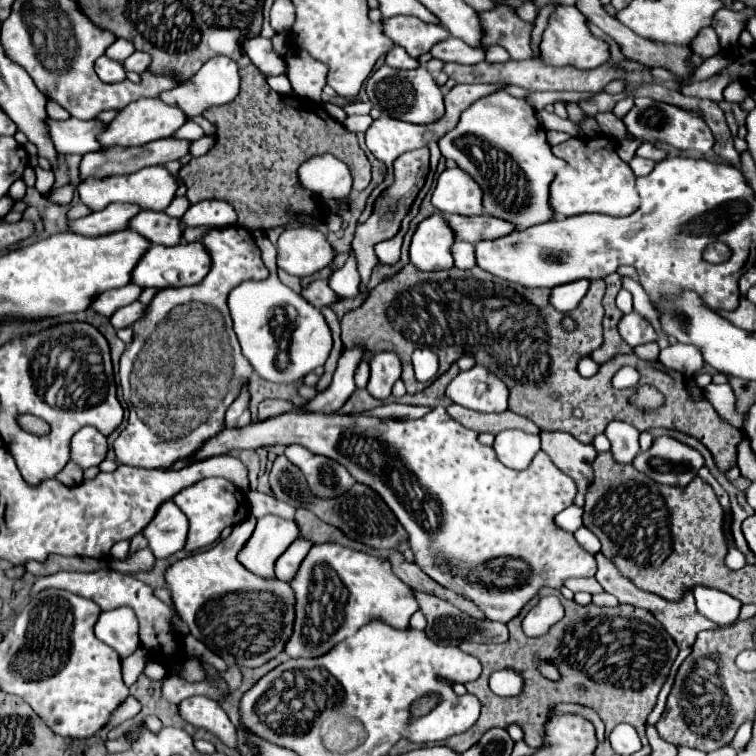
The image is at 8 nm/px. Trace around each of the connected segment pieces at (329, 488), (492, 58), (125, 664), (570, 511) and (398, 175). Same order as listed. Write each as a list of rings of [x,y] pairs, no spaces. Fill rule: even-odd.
[[[292,444],[284,450],[284,456],[302,470],[310,490],[318,498],[332,498],[344,494],[354,486],[354,476],[338,462],[328,460],[326,456],[316,456],[310,450]]]
[[[488,46],[486,60],[488,62],[506,62],[506,60],[510,60],[510,54],[506,54],[506,48],[502,48],[502,46]]]
[[[136,648],[136,652],[132,656],[128,656],[128,658],[122,660],[122,678],[124,678],[126,686],[130,686],[130,684],[136,682],[138,674],[146,666],[146,660],[148,660],[146,658],[146,650],[142,650],[142,648]]]
[[[570,506],[556,516],[556,524],[568,532],[576,532],[582,526],[582,508]]]
[[[418,148],[418,150],[412,150],[412,152],[406,152],[406,154],[398,156],[396,162],[394,162],[394,184],[380,194],[380,198],[378,198],[376,204],[374,204],[372,216],[370,216],[364,224],[358,224],[358,226],[356,226],[354,240],[352,240],[352,248],[354,248],[356,258],[358,258],[358,272],[360,272],[360,276],[362,276],[360,292],[362,292],[364,296],[366,296],[364,286],[366,286],[366,282],[368,282],[368,278],[370,278],[372,268],[376,266],[374,244],[392,238],[392,236],[400,230],[402,218],[408,214],[414,198],[418,196],[420,188],[424,186],[426,174],[428,174],[428,150],[426,150],[426,148]],[[414,190],[416,190],[416,192],[414,192]]]

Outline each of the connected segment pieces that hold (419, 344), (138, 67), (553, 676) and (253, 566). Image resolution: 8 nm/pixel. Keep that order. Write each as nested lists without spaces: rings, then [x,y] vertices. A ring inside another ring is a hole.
[[[408,264],[396,276],[380,282],[368,294],[368,298],[364,300],[364,304],[360,308],[348,312],[342,318],[342,342],[346,348],[352,348],[352,346],[362,342],[362,346],[366,346],[370,352],[384,352],[384,350],[396,352],[402,360],[402,366],[404,366],[402,380],[406,384],[408,394],[416,394],[428,386],[426,382],[418,382],[414,378],[412,352],[416,348],[430,348],[432,352],[436,352],[440,356],[442,374],[456,362],[456,356],[462,356],[462,350],[464,350],[464,354],[474,354],[476,362],[484,364],[490,372],[494,372],[498,378],[502,378],[502,382],[508,382],[510,410],[520,414],[520,416],[530,418],[532,422],[538,424],[540,430],[568,432],[576,440],[590,444],[594,440],[594,436],[602,434],[606,430],[608,422],[612,422],[612,420],[628,422],[628,424],[636,426],[638,430],[650,430],[656,426],[664,426],[664,428],[680,430],[680,432],[686,432],[686,434],[698,438],[710,452],[714,452],[714,460],[720,466],[720,470],[726,472],[728,468],[732,468],[736,464],[736,446],[742,440],[742,432],[738,428],[730,426],[728,422],[724,422],[706,398],[692,402],[690,394],[686,390],[684,376],[680,372],[676,372],[676,370],[668,372],[662,366],[662,362],[658,362],[658,360],[648,362],[648,360],[640,360],[636,354],[616,354],[610,362],[600,366],[595,376],[584,378],[578,374],[578,370],[576,370],[578,360],[582,356],[586,356],[588,352],[596,350],[596,344],[600,344],[602,318],[604,318],[604,308],[602,308],[604,290],[606,290],[604,280],[590,280],[590,288],[588,288],[586,296],[582,298],[580,306],[572,312],[572,320],[574,320],[576,328],[572,332],[568,332],[562,328],[560,314],[550,306],[550,300],[548,300],[550,290],[524,288],[524,294],[520,294],[510,286],[510,282],[506,282],[506,280],[502,280],[490,272],[484,272],[478,266],[472,270],[450,268],[450,270],[440,270],[440,272],[422,272],[422,270],[414,268],[414,264]],[[530,364],[532,364],[532,374],[526,374]],[[626,364],[638,364],[638,370],[642,374],[640,380],[652,380],[652,384],[666,396],[666,404],[660,410],[642,412],[642,410],[630,406],[628,398],[632,396],[632,390],[630,388],[628,390],[616,390],[610,384],[614,372]]]
[[[134,52],[130,58],[126,58],[124,68],[126,70],[134,70],[134,72],[144,72],[150,66],[150,54],[146,52]]]
[[[540,661],[538,664],[538,670],[544,677],[552,681],[557,681],[560,679],[560,674],[552,662]]]
[[[262,516],[238,560],[258,576],[274,576],[274,562],[298,538],[298,524],[278,516]]]

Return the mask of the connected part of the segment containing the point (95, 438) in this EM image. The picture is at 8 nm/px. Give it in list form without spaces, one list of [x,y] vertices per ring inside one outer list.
[[[94,426],[80,428],[72,438],[72,462],[80,464],[84,470],[98,466],[108,452],[106,436]]]

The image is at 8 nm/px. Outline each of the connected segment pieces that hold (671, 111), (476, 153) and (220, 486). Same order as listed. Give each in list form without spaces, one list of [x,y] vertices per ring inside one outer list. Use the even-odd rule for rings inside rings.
[[[636,98],[636,106],[624,116],[624,124],[626,124],[628,132],[634,138],[638,138],[640,142],[662,142],[662,144],[674,146],[678,150],[694,148],[702,154],[706,154],[714,144],[714,136],[712,136],[710,128],[698,114],[686,112],[682,108],[676,108],[676,106],[670,106],[664,102],[656,102],[652,98]]]
[[[506,92],[480,98],[464,110],[458,126],[440,138],[438,144],[444,158],[456,160],[482,186],[486,214],[516,224],[516,230],[542,224],[554,216],[548,188],[564,162],[552,154],[546,130],[526,100]]]
[[[202,478],[194,482],[192,486],[186,486],[186,490],[180,490],[174,498],[174,504],[186,514],[190,522],[188,530],[188,542],[186,550],[198,550],[204,546],[210,546],[220,538],[220,532],[228,526],[236,526],[238,522],[246,520],[250,514],[250,504],[248,498],[242,490],[238,490],[230,480],[226,478]]]

